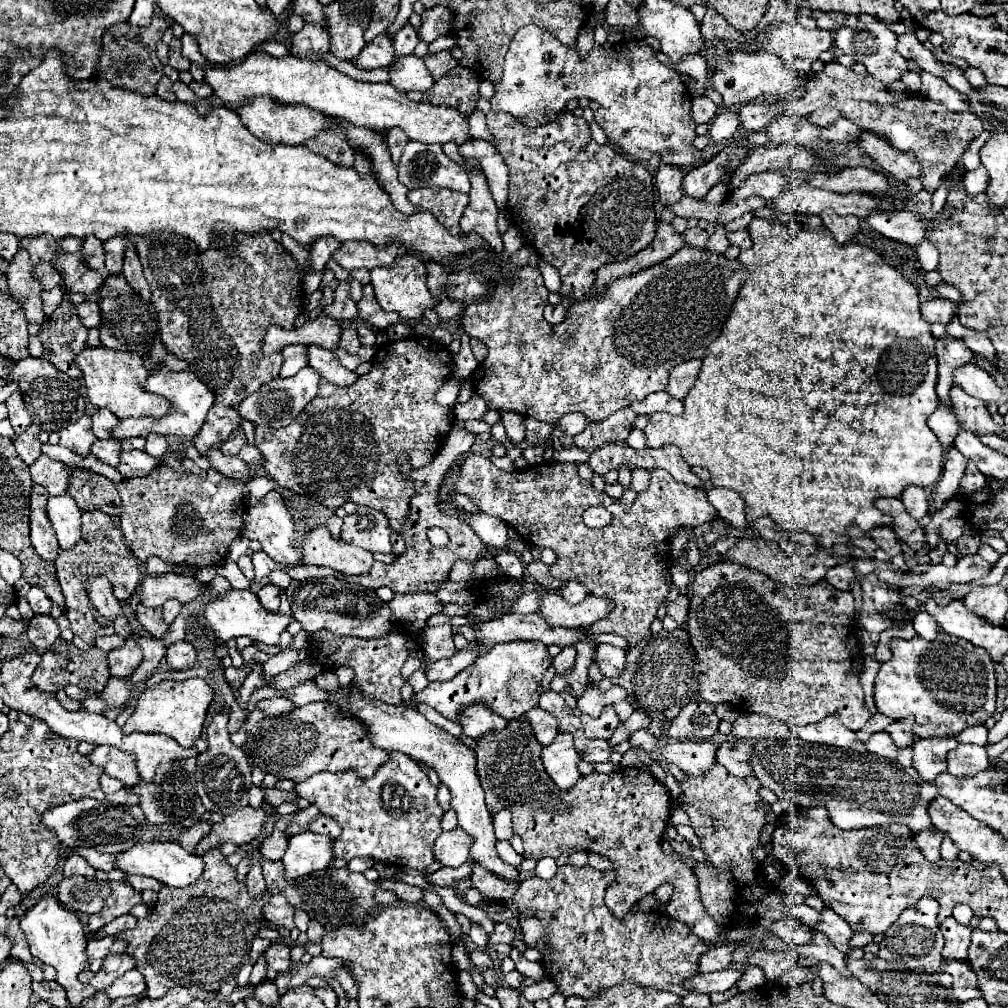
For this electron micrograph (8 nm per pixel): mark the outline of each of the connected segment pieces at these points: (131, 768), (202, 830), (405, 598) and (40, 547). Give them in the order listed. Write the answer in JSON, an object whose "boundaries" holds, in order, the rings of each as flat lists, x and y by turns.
{"boundaries":[[[98,745,88,755,88,759,96,765,102,765,110,777,120,779,124,785,136,785,140,781,140,773,136,769,136,757,118,747]],[[211,821,198,822,190,829,160,829,158,839,160,841,174,841,178,843,184,851,194,853,196,845,204,839,204,835,208,835,213,823]],[[396,593,394,599,388,601,388,607,396,619,422,629,426,619,442,609,442,603,432,593]],[[42,485,32,487,30,495,30,537,32,537,32,547,36,553,46,559,54,561,58,557,58,541,52,529,52,523,46,513,46,501,50,493]]]}

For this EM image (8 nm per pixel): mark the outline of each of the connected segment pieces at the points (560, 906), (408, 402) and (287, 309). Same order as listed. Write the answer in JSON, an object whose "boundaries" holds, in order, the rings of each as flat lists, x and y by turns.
{"boundaries":[[[566,863,558,867,552,879,540,879,536,875,524,879,516,895,510,899,510,907,520,917,536,917,548,925,548,933,542,935,542,939,536,943,536,949,540,951,542,955,540,963,546,975,554,981,558,993,564,997,578,995,584,999,592,999,598,993,628,981,628,983,638,983,642,987,670,991,680,997,688,995,690,989,686,989,684,983,700,973,698,959,708,951,706,943,696,935,692,935,686,923,668,917,664,911,654,911,654,913,636,911,632,917,624,917,622,921,614,919,604,905,604,889,612,881,616,881,616,869,602,873,602,871,594,871,594,867,590,865,576,867]],[[410,335,406,339,380,345,374,355,372,369,366,375,360,375,352,385,338,387,326,379,320,379,318,395,288,427,256,427,256,447,262,453,264,471,280,487,308,495,330,509,338,509,346,501,374,507,388,517,392,531,402,533,402,527,410,515,414,487,412,479,400,471,398,455,406,453,411,467,417,470,432,463,438,449,444,445,444,439,454,423,454,413,450,407,436,405,432,397,434,391,452,375,452,365,450,351,432,337]],[[260,231,260,235,254,235,252,239,240,239,240,251,236,251,236,255,220,255,218,251,198,253,196,245,180,235,160,235,160,239,152,239,152,243,148,243,148,239,134,239,134,245,152,289,152,305,160,319,160,337,166,349,178,359,188,361,190,369,216,395,204,427,192,439,196,451,206,455,238,429,242,421,238,413,240,401,278,377,280,355,276,353,268,359,256,359,256,351,260,351,260,339,264,339,266,327,280,325,284,329,294,329,294,319,304,311,298,263,270,237,268,231]]]}

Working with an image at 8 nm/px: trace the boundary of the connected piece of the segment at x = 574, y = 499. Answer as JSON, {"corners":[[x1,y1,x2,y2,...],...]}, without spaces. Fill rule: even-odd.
{"corners":[[468,455,468,457,466,457,466,461,462,463,460,479,458,479,458,483,456,483,456,491,458,491,458,493,464,493,464,495,470,495,470,497,476,501,476,505,480,507,480,511,482,511,482,513,486,513,486,515,494,515,494,517,500,517,502,521,506,521,508,525,512,525,512,527,520,533,520,537,522,537,526,543,532,543,532,545,538,545,538,547,548,547,548,549,552,549,552,551,556,553,556,557,558,557,558,561,556,561,554,565,550,565,550,575,552,575,552,577,562,579,562,581,570,581,570,579,580,581,580,583,584,583,584,585,586,585,586,589,588,589,594,597,610,599,610,601,612,601,612,609,614,609,614,611,612,611,610,615,606,615,604,619,596,621,594,625,590,625,590,629,588,629,588,631,590,631,590,633,616,633,616,635,620,635,620,637,624,637,624,639,628,641,628,647,636,647,642,639,646,639,646,637,650,635,650,623,656,619,656,611,658,611,660,603,666,599,666,595,668,595,668,593,670,593,670,589,672,589,670,567,672,567,674,559,672,559,672,553,670,553,670,533,672,533,676,527,680,527,680,525,698,527,698,525,708,523,708,521,712,521,712,519,716,519,716,517,718,517,718,511,708,503,706,493,704,493,702,489,698,489,698,487,688,487,688,485,684,485,684,483,678,483,676,479,672,479,672,475,668,475,668,473,666,473,666,471,662,471,662,469,652,469,652,471,650,471,650,485,648,485,648,489,646,489,646,491,642,491,642,493,638,493,632,505,624,505,620,499,614,499,614,497,606,495,604,491,596,491,596,489,592,487,592,483,590,483,590,481,580,479,580,477,578,477,578,473,576,473,576,465,574,465,574,463,546,461,546,463,534,463,534,465,528,465,528,467,524,467,524,469,514,469,514,471,506,473,506,471,496,469,496,467,492,465,492,461,490,461,488,457,484,457,484,455],[592,505,604,507,604,509,612,515,610,525,606,525,606,527,602,527,602,529,590,529,590,527,586,527,586,525,584,525,584,521,582,521,582,513,584,513,588,507,592,507]]}

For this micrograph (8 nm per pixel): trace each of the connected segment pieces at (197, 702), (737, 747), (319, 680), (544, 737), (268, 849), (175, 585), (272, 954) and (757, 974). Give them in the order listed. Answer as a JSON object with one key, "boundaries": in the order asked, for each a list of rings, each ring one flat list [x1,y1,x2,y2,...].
{"boundaries":[[[186,679,186,681,160,681,154,687,144,689,138,697,134,713,128,717,126,725,122,727,124,733,162,733,176,739,182,747,192,747,204,725,206,709,214,697,214,689,204,679]],[[730,739,730,741,724,741,718,745,716,763,724,765,736,777,752,775,748,759,750,759,750,745,746,741]],[[322,671,314,681,320,689,326,689,326,691,338,691,340,689,340,683,338,683,338,677,334,671]],[[538,705,532,707,528,713,524,713,524,721,530,723,532,733,536,735,536,739,538,739,540,745,552,743,552,739,554,739,556,733,558,733,554,715,548,715,548,713,542,711]],[[296,813,280,815,278,821,276,821,276,825,274,825,274,831,272,831,268,837,264,837,264,841,262,841,262,845,260,845,260,851,262,851,262,855,264,855,266,859,270,859,270,861,282,859,282,855,284,855,284,851,286,851,286,847,288,847,288,839,290,839,290,837,286,835,286,829,288,829,288,825,292,823,294,815,296,815]],[[174,573,164,575,150,575,136,585,136,593,140,595,140,605,144,607,160,607,166,599,176,597,180,603,192,601,200,591,204,589,204,583,200,583,196,577,184,577]],[[272,943,264,951,264,957,266,957,266,979,270,979,270,981,276,977,276,973,286,971,292,965,290,949,284,943]],[[750,965,750,967,746,969,744,979,740,979,740,983,738,983,738,993,752,991,752,989,756,989,756,987,762,987,764,983,766,983,766,977,764,977,762,969,758,969,758,967]]]}

